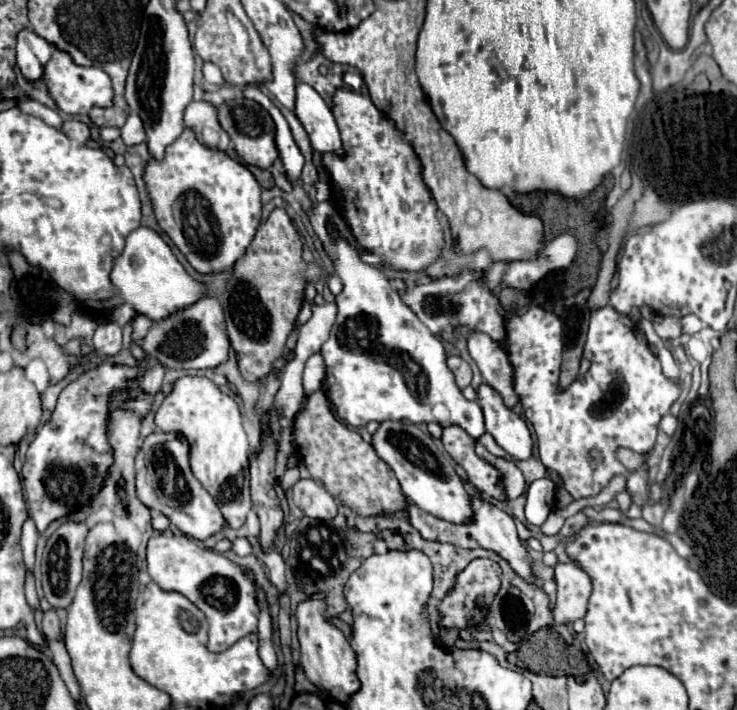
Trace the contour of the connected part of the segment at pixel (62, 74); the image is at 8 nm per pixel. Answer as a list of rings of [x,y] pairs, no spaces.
[[[55,50],[43,80],[47,82],[49,94],[55,100],[55,104],[59,106],[59,110],[67,112],[67,114],[87,114],[93,106],[111,106],[111,96],[113,96],[113,88],[111,88],[111,80],[109,76],[101,70],[101,68],[83,68],[77,66],[71,56],[67,56],[67,52]]]

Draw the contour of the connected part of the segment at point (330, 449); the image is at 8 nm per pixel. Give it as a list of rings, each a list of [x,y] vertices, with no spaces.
[[[323,390],[305,400],[305,412],[295,422],[295,444],[311,478],[321,482],[327,492],[361,516],[377,516],[379,512],[399,512],[405,508],[405,496],[393,470],[379,460],[369,442],[363,442],[355,430],[347,430],[347,426],[337,420]]]

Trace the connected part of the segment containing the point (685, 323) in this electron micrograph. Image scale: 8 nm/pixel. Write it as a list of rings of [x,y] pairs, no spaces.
[[[683,316],[683,318],[681,318],[681,328],[683,328],[685,334],[695,334],[695,332],[699,332],[703,326],[705,326],[705,324],[703,324],[697,316]]]

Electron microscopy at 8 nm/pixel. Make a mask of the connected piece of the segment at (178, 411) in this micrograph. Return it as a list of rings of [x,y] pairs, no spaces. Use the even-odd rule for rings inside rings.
[[[185,376],[179,378],[171,390],[171,394],[163,400],[155,414],[155,424],[159,430],[165,432],[179,432],[187,438],[191,446],[191,470],[195,478],[203,484],[203,488],[213,496],[217,502],[221,514],[229,522],[231,528],[241,528],[245,524],[245,518],[251,510],[251,496],[249,496],[249,442],[247,434],[243,430],[243,418],[239,412],[239,406],[235,404],[233,398],[223,394],[211,380],[207,378],[197,378],[197,376]]]

